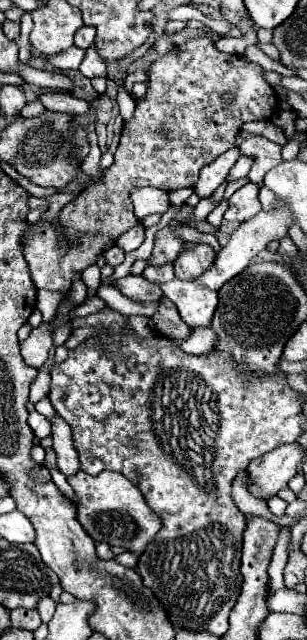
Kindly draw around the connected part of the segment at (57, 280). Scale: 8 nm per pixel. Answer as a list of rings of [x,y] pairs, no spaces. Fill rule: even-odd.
[[[191,39],[177,49],[177,53],[159,57],[153,63],[147,97],[137,101],[133,119],[123,127],[113,167],[109,167],[99,181],[91,183],[85,193],[63,207],[59,217],[63,231],[69,237],[69,245],[59,247],[59,231],[47,221],[33,225],[33,231],[27,237],[23,255],[29,263],[35,287],[61,291],[65,295],[55,317],[63,317],[75,309],[67,297],[73,273],[81,273],[87,265],[95,263],[109,241],[115,243],[121,233],[139,223],[129,199],[135,187],[157,187],[163,191],[181,187],[193,189],[199,171],[235,147],[243,123],[267,121],[279,105],[277,95],[263,79],[263,69],[259,65],[215,49],[211,39]],[[225,91],[235,95],[235,101],[229,105],[221,101]],[[161,133],[167,133],[167,137],[159,137]]]

